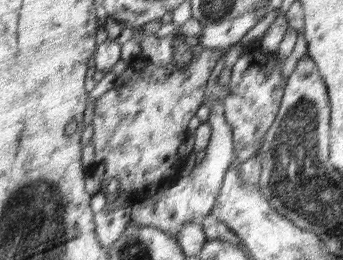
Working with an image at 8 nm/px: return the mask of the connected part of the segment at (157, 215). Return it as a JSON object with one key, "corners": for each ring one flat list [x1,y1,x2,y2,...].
{"corners":[[214,96,203,98,202,104,210,109,208,123,210,123,211,137,205,148,205,156,201,163,196,165,190,175,180,176,179,181,164,191,160,197,148,198,136,203,131,211,131,220,140,227,156,227,178,238,178,231,184,229,188,223,200,223,206,215,211,214,215,198,222,188,224,175,230,166,233,154,236,151,233,141,233,130,224,116,224,103]]}

